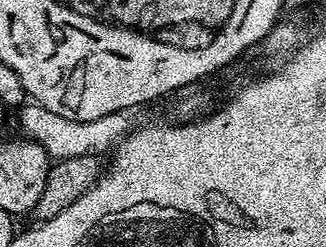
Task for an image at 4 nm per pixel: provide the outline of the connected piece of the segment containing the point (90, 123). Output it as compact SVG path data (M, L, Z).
M25 104L19 107L19 133L29 142L37 142L47 152L49 159L59 160L70 156L107 155L134 129L133 115L128 112L98 116L98 120L66 120L66 116L58 116L58 112L50 112L50 108L39 104Z

